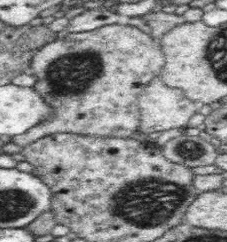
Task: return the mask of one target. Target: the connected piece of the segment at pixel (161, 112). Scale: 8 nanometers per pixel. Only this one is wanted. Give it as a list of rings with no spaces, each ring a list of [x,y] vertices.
[[[160,76],[150,81],[146,95],[139,98],[139,108],[141,116],[137,131],[145,134],[185,127],[189,119],[198,111],[194,102],[186,98],[180,89],[167,87]]]

